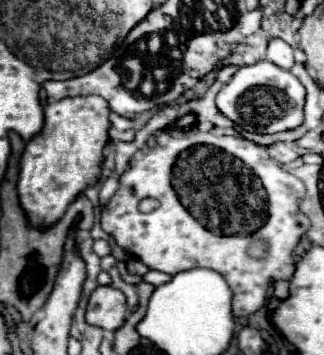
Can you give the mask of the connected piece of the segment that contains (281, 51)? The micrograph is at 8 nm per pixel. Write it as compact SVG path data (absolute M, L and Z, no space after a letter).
M271 39L269 47L267 47L267 61L275 63L281 69L291 69L295 65L293 49L281 39Z

